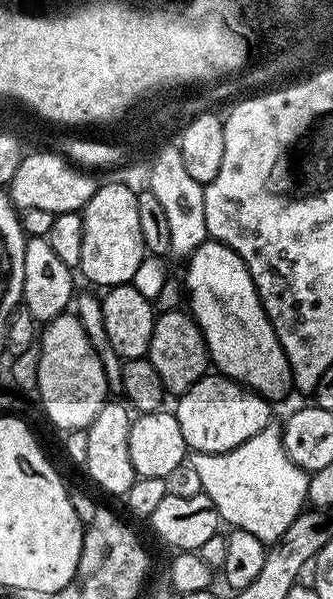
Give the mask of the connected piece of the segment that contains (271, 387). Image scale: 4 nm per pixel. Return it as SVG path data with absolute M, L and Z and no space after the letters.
M205 241L199 244L189 256L190 268L186 271L186 287L190 290L189 314L198 322L198 328L206 342L211 364L228 379L234 379L243 387L249 387L257 395L277 401L285 397L294 387L294 378L288 365L288 357L272 329L272 321L266 316L266 310L258 296L256 285L248 273L248 265L228 245Z

